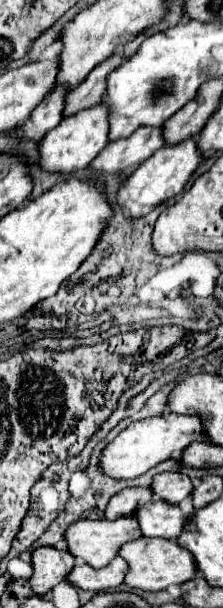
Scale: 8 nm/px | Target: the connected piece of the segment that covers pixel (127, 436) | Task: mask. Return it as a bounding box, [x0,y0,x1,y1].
[101,413,203,479]

